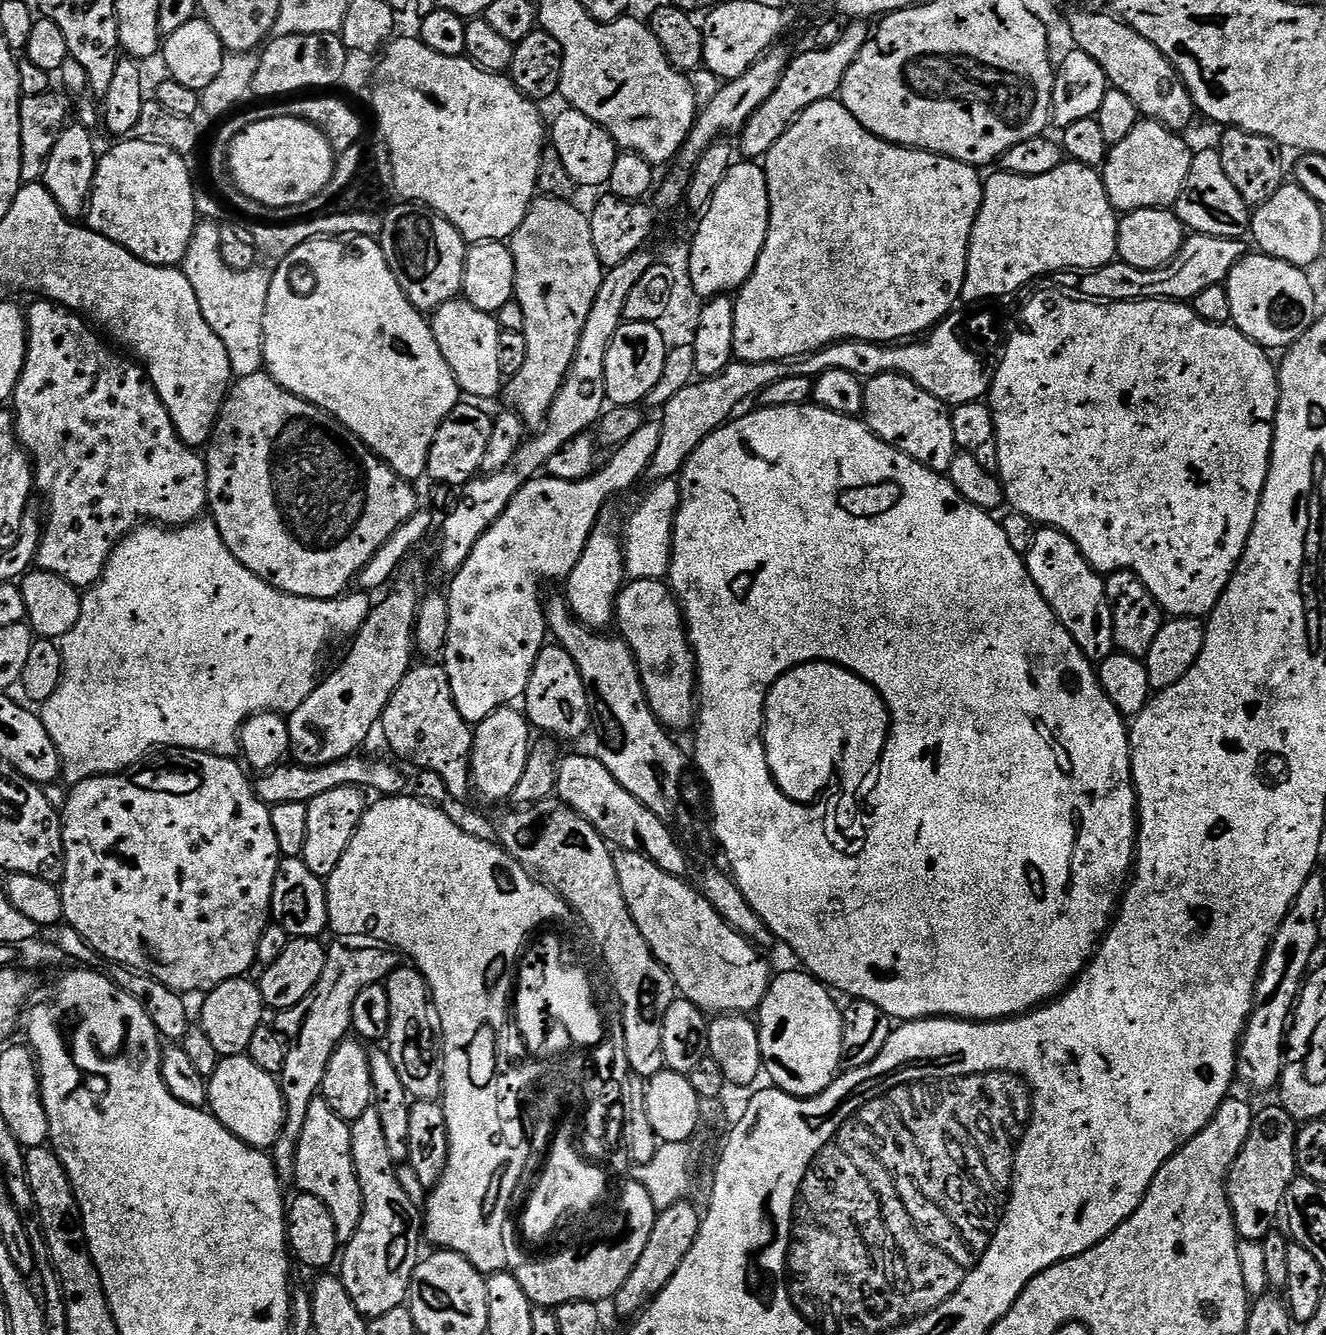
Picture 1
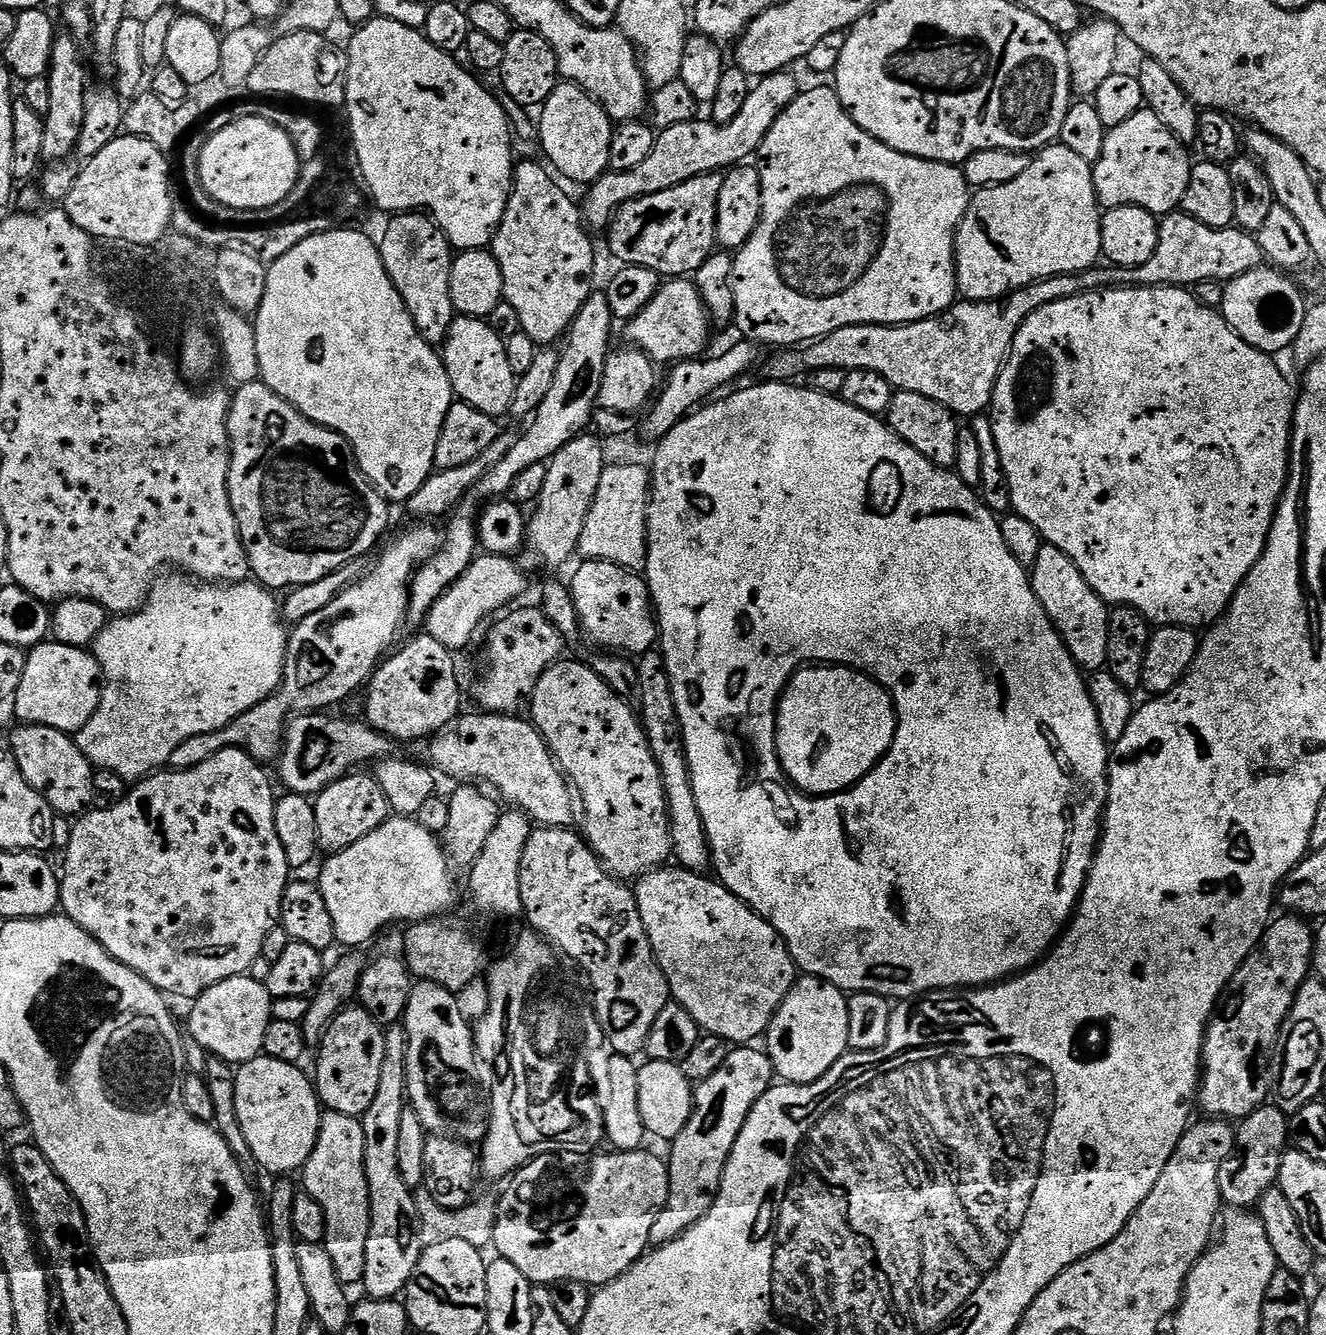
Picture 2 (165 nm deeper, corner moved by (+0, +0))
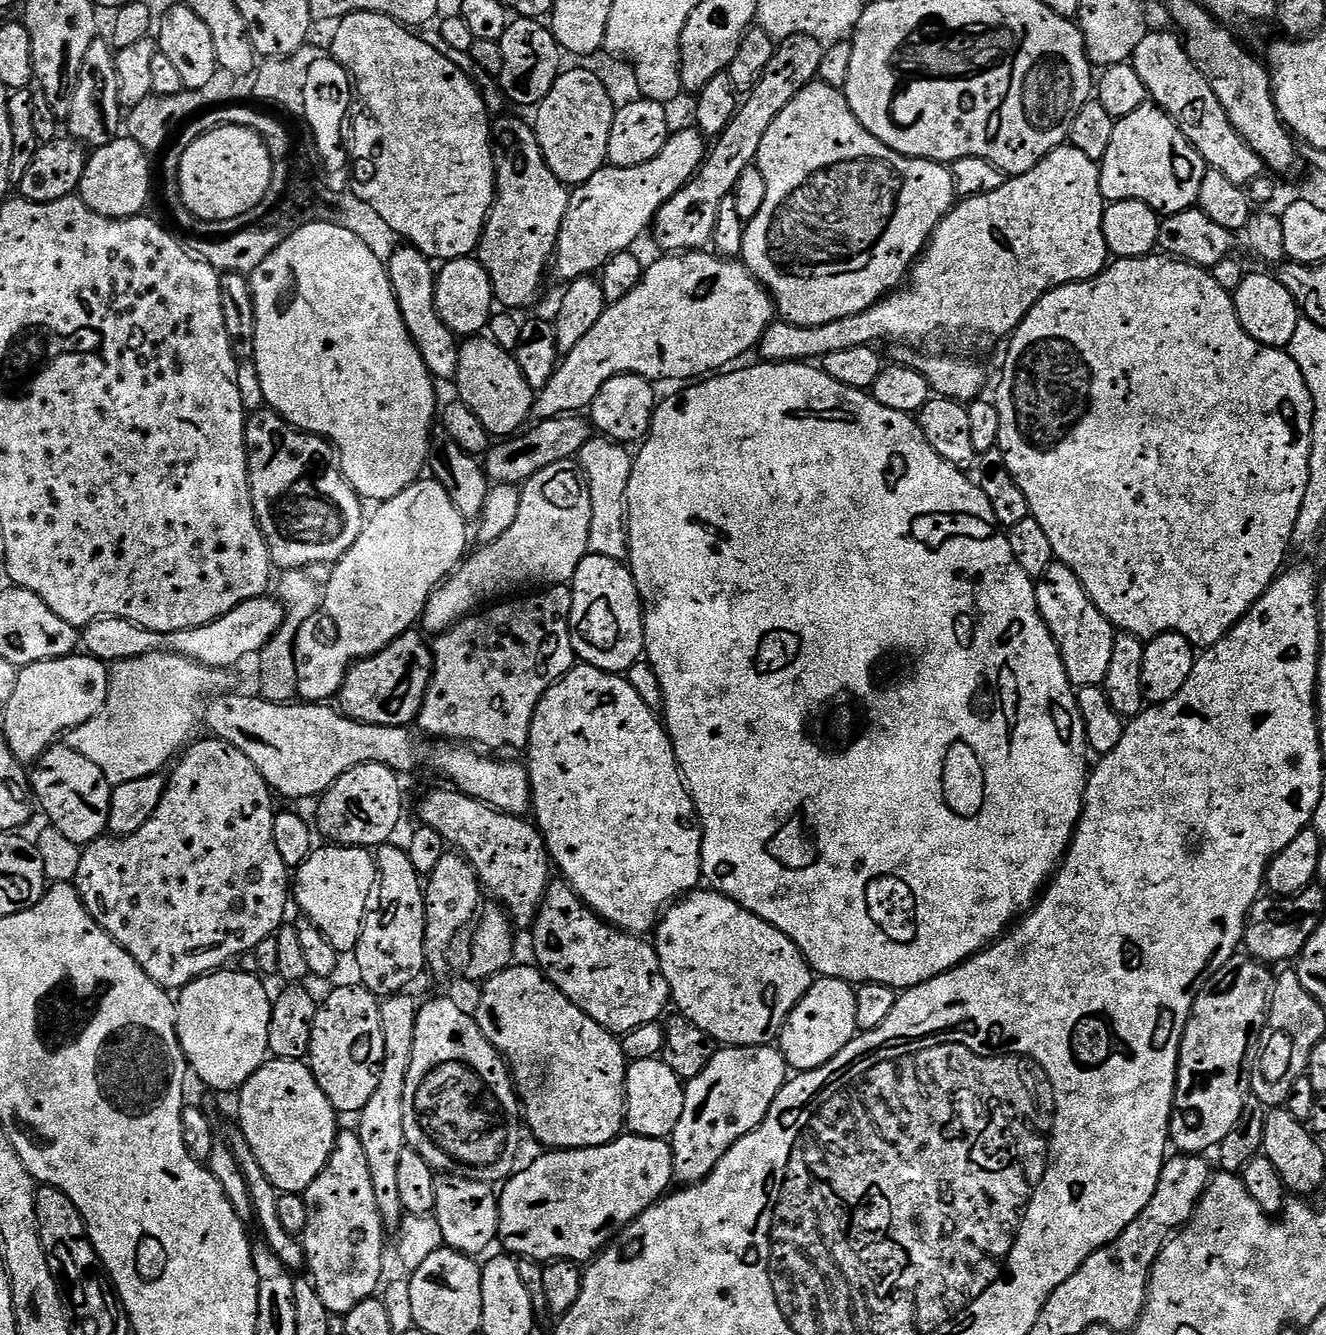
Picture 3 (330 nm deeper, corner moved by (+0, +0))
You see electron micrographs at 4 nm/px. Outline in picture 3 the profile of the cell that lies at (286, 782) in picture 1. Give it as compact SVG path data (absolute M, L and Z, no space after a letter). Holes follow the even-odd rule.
M448 788L434 789L421 802L419 823L438 830L449 846L471 862L481 885L487 891L489 888L505 904L501 905L510 910L511 919L517 925L535 924L554 876L554 865L539 828L531 819L499 812L497 808L491 808L465 792Z

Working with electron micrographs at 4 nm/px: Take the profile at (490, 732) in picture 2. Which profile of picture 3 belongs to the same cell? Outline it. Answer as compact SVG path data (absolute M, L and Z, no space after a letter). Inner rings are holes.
M233 690L225 695L219 695L213 699L204 709L202 717L203 723L208 723L208 728L212 731L209 733L211 733L215 739L224 740L227 744L232 744L238 750L242 750L242 754L246 754L246 758L250 758L250 762L254 762L254 766L258 770L258 774L262 774L262 778L266 781L268 787L272 789L273 793L280 795L281 792L282 795L289 796L292 800L304 800L307 796L319 798L328 791L330 786L334 786L334 782L339 776L346 774L350 770L354 770L354 766L362 766L363 764L385 764L386 766L393 768L396 773L405 774L404 772L412 772L415 768L424 768L427 764L432 764L433 770L441 772L446 779L453 780L453 782L448 782L455 785L459 791L465 792L466 795L472 796L476 800L481 800L483 804L488 804L491 808L497 808L499 812L509 812L511 816L524 816L525 813L532 808L532 783L528 777L527 767L525 767L523 763L515 764L512 760L495 760L495 758L492 757L495 755L485 754L483 751L477 750L475 747L469 746L464 742L449 742L443 738L437 739L433 742L431 739L425 738L423 735L417 734L415 731L412 733L411 731L413 729L408 726L395 728L394 726L382 726L381 724L363 724L357 720L351 720L350 717L344 715L343 711L337 710L335 707L333 707L334 709L328 708L332 706L329 706L324 702L291 702L274 704L270 701L264 700L259 694L253 694L253 696L239 696L238 693L239 691Z

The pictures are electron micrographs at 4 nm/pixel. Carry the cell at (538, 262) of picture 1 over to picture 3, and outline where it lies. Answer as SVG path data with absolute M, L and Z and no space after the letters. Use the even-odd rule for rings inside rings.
M501 115L492 124L492 134L498 138L496 201L480 235L478 259L490 274L492 292L501 305L528 308L540 296L544 275L549 275L570 192L550 170L529 121L527 124L516 116Z

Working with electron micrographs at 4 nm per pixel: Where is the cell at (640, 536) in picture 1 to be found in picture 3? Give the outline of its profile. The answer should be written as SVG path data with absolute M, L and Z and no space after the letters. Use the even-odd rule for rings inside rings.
M599 434L593 435L586 446L582 446L578 461L588 479L593 506L588 544L591 555L621 562L628 559L628 487L633 459L633 453L625 445Z

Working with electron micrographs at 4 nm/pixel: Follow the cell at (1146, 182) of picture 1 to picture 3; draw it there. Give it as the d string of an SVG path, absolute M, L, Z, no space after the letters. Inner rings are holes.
M1154 102L1138 106L1134 114L1126 114L1116 120L1110 150L1106 150L1099 166L1105 201L1146 202L1146 206L1164 216L1197 207L1206 171L1198 149L1184 137L1167 112Z

